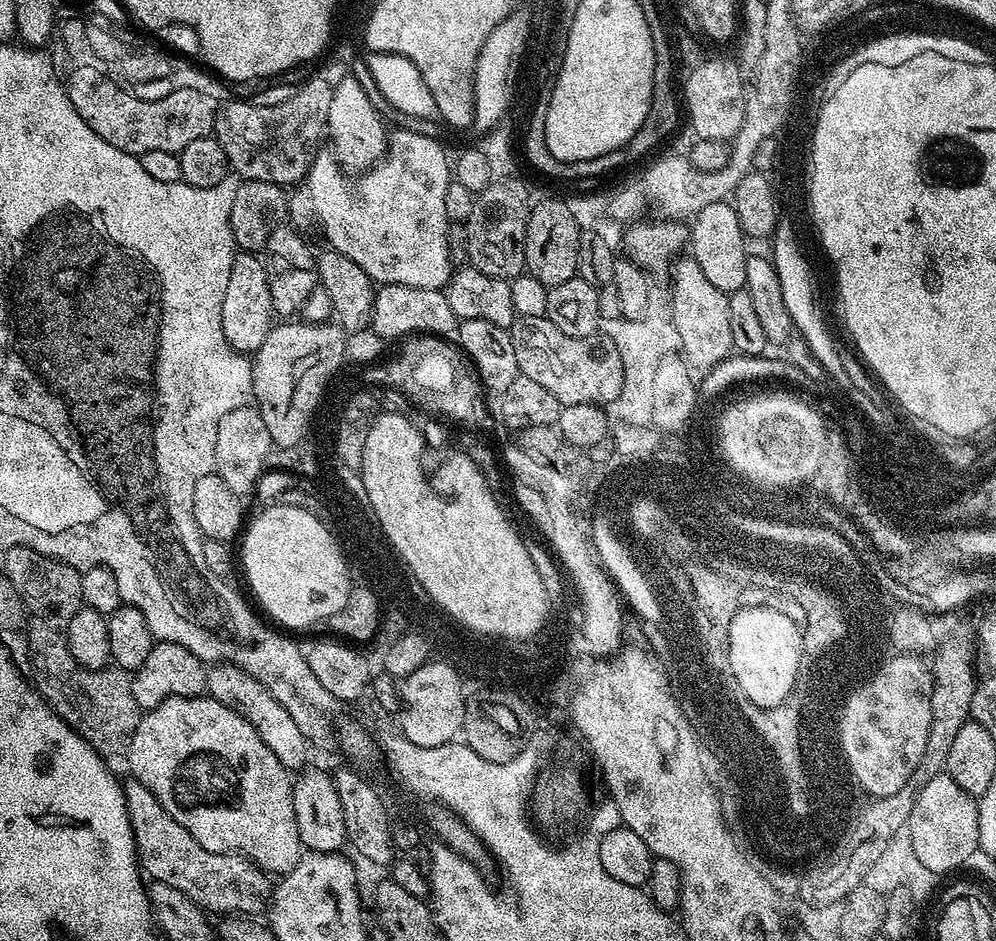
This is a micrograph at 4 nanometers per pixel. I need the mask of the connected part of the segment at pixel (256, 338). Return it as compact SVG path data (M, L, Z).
M241 251L234 258L226 298L222 298L222 334L234 351L255 354L266 342L266 334L274 327L274 311L264 261L259 255Z

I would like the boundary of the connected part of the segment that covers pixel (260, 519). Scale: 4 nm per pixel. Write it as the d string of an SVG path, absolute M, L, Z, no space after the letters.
M269 503L263 509L265 512L258 513L253 520L251 517L242 536L242 572L244 568L257 602L277 620L277 625L285 624L280 625L285 629L308 628L311 624L323 625L334 614L338 614L342 606L346 606L346 598L354 587L354 581L351 580L353 577L345 564L339 564L340 556L336 556L336 548L332 548L332 540L328 541L328 532L324 532L316 514L300 504L282 503Z

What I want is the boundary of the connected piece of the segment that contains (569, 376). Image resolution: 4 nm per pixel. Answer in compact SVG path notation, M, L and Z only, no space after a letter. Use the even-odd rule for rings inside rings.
M517 316L510 329L514 358L518 358L520 375L546 386L554 398L565 404L599 404L608 406L623 387L624 368L617 349L599 337L570 338L554 326L547 316Z

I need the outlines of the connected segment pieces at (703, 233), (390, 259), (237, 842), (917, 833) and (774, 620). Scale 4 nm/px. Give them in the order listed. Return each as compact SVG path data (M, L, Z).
M727 199L711 202L702 210L698 210L690 220L690 256L702 266L702 274L706 274L718 290L729 294L737 292L746 282L746 262L750 249L746 245L746 237L738 222L738 214L732 209Z
M400 128L391 133L388 150L383 157L354 179L346 175L331 151L317 151L304 179L291 189L286 216L297 229L320 228L328 243L325 245L331 251L346 254L346 258L362 266L373 285L443 289L452 279L454 271L452 252L448 249L450 221L446 214L446 190L453 180L454 168L450 156L448 160L443 146L434 137Z
M210 695L170 698L143 713L132 735L126 761L132 767L131 779L142 782L161 806L169 812L206 850L239 854L269 874L283 874L298 866L302 845L292 797L293 777L274 758L270 746L258 738L258 730L230 706L222 706Z
M941 774L930 778L926 786L916 795L912 810L908 814L910 826L910 842L914 846L914 854L918 854L918 862L930 870L938 870L948 874L955 868L969 863L977 855L980 846L978 834L978 814L980 813L977 801L954 778Z
M740 608L736 613L733 611L727 621L727 636L732 639L736 675L740 676L751 702L762 708L778 707L797 691L796 679L799 678L803 638L801 625L797 621L796 624L786 613L779 612L776 608Z

